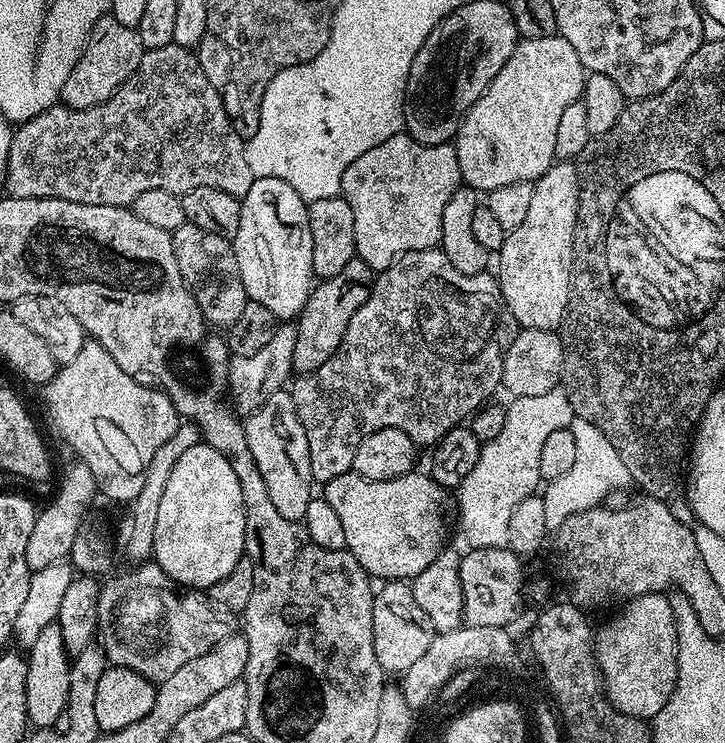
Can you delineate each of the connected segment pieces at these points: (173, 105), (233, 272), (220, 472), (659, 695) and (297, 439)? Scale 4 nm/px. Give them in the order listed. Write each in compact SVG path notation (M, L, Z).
M171 43L161 48L145 51L138 70L134 70L134 74L130 78L126 78L126 82L122 82L122 86L118 86L116 93L110 98L106 98L106 102L89 108L65 108L63 103L57 102L42 114L38 114L19 125L12 134L10 158L6 162L6 180L2 188L7 195L18 198L30 198L31 196L34 198L62 198L66 202L93 204L94 206L105 204L119 208L131 206L134 198L138 194L142 194L142 190L170 190L177 194L183 194L198 186L214 186L214 190L226 190L226 194L242 198L250 190L254 179L250 170L250 162L246 162L244 157L244 146L245 141L241 140L240 136L232 129L218 90L214 90L214 86L206 78L199 55L195 51L179 48L177 44Z
M185 222L172 232L174 258L178 262L178 270L182 270L182 278L186 286L194 294L205 320L216 330L227 330L242 314L242 306L249 302L246 290L242 286L242 278L238 274L236 251L232 249L232 240L227 236L206 234L206 230L198 230L198 226Z
M203 442L190 446L178 462L170 470L170 478L166 482L166 490L162 490L162 498L158 502L158 522L154 526L154 546L152 556L154 557L155 567L160 568L171 578L173 585L183 586L188 590L206 590L214 582L226 578L238 562L245 559L244 554L244 531L246 530L246 518L244 517L244 507L242 506L242 486L238 486L238 474L234 474L234 466L218 450L214 450L209 444Z
M663 592L631 597L609 628L595 629L591 641L604 695L622 714L635 720L651 721L676 685L676 625L668 598Z
M281 390L267 396L254 411L247 413L243 426L246 446L250 448L254 463L262 474L270 502L274 502L282 518L303 521L306 506L314 498L314 481L310 452L306 446L306 430L302 430L302 422L298 422L291 391Z

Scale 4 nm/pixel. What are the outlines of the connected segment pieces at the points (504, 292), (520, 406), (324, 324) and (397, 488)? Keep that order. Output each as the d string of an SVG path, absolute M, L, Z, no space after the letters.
M556 162L536 179L532 185L534 195L530 198L530 211L518 230L507 233L498 253L500 259L500 297L511 319L520 328L533 328L551 332L559 329L568 308L568 295L572 289L572 261L576 243L576 215L580 205L580 173L570 162Z
M563 387L546 390L546 394L518 396L507 405L502 430L483 441L478 462L459 486L460 532L469 549L503 548L508 543L510 514L522 498L541 487L538 458L546 437L554 430L569 427L574 419L570 398Z
M353 258L346 262L346 267L340 273L334 274L334 278L321 280L313 287L306 306L294 320L296 337L292 359L293 373L303 374L318 370L318 366L322 366L322 362L326 362L326 358L330 358L334 350L338 350L346 334L346 326L350 326L350 318L354 318L354 314L372 293L373 279L372 268L366 266L366 262Z
M413 470L398 478L389 480L367 480L351 471L338 474L338 478L323 485L322 498L330 502L330 507L342 521L342 531L346 533L346 551L353 556L369 577L380 582L408 582L413 576L422 574L434 558L444 551L444 496L446 489L432 479L431 475Z

